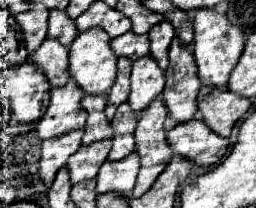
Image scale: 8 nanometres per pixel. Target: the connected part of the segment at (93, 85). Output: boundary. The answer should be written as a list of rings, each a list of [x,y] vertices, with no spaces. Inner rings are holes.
[[[91,28],[77,34],[77,38],[69,48],[69,76],[77,82],[77,86],[85,94],[107,94],[109,88],[113,86],[115,72],[117,72],[117,56],[113,54],[109,42],[111,38],[107,36],[105,30]]]

